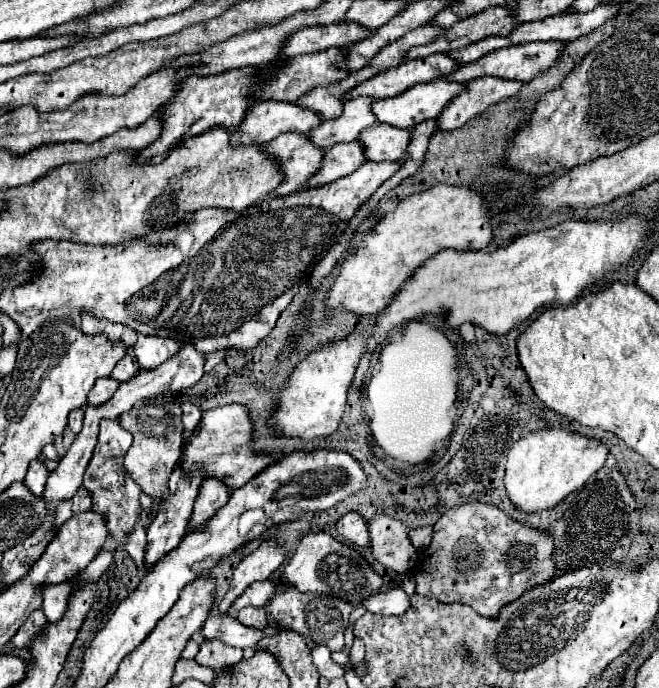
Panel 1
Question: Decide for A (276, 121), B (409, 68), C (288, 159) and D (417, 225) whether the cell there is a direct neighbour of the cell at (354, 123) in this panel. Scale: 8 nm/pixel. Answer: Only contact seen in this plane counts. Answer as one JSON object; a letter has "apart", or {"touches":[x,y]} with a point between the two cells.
{"A":{"touches":[315,127]},"B":{"touches":[361,96]},"C":{"touches":[313,142]},"D":"apart"}

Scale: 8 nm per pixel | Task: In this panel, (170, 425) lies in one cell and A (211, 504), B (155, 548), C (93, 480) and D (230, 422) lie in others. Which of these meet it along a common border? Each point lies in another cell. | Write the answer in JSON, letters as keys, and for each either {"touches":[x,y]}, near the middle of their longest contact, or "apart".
{"A":"apart","B":{"touches":[168,484]},"C":{"touches":[126,453]},"D":{"touches":[182,448]}}

